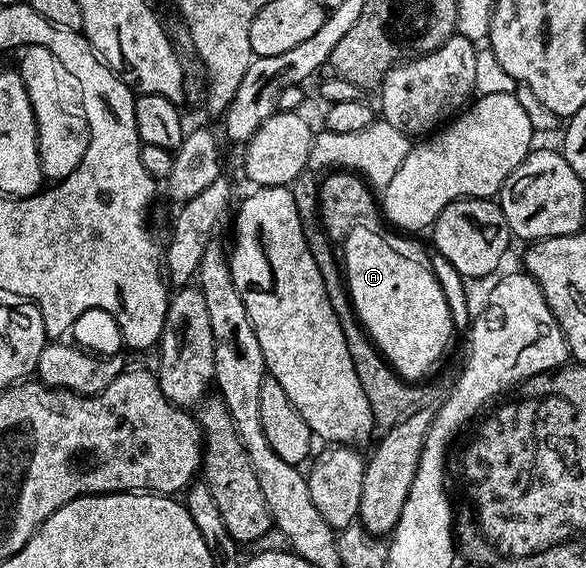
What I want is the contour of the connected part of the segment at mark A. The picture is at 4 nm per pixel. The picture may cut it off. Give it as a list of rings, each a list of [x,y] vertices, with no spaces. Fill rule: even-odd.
[[[354,227],[354,231],[350,231],[350,235],[342,243],[342,272],[360,324],[397,374],[409,382],[416,383],[419,382],[419,377],[426,376],[439,363],[448,340],[454,335],[451,311],[431,268],[425,262],[423,265],[422,262],[399,253],[386,238],[384,233],[375,233],[366,227]]]

